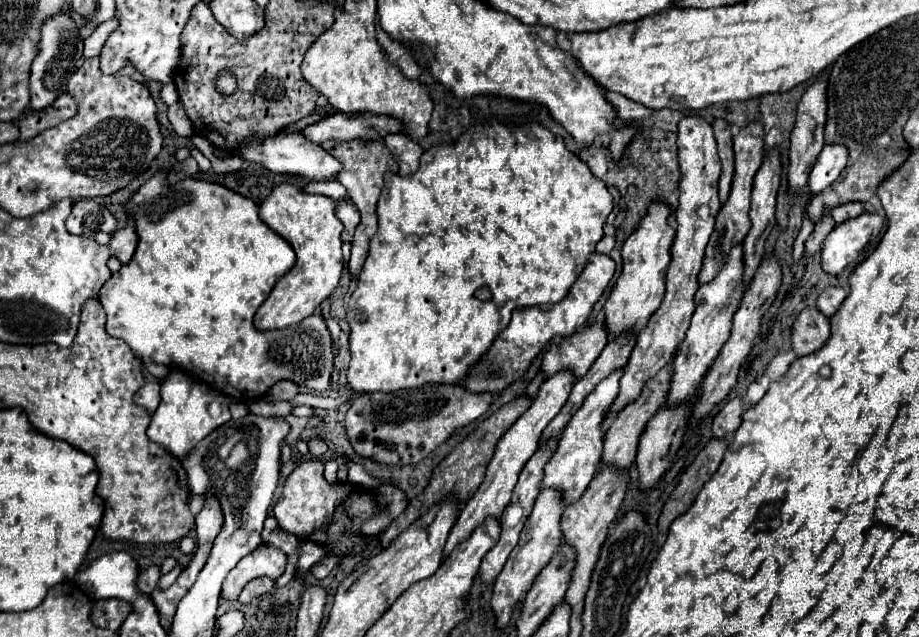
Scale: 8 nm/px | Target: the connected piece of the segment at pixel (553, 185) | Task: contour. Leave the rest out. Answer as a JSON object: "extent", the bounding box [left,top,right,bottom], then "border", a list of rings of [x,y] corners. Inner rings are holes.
{"extent":[346,118,612,394],"border":[[[494,118],[486,122],[466,130],[456,144],[440,144],[426,150],[420,158],[420,168],[412,176],[400,176],[400,174],[384,176],[382,194],[376,204],[378,232],[370,240],[370,254],[358,276],[356,290],[350,296],[348,314],[346,314],[346,322],[350,326],[348,342],[352,350],[348,384],[358,394],[376,392],[376,390],[390,392],[390,390],[414,388],[426,382],[456,384],[458,378],[462,378],[462,374],[466,374],[466,370],[470,370],[470,366],[490,348],[490,342],[496,338],[496,334],[506,328],[512,310],[516,310],[518,306],[540,306],[540,304],[560,302],[568,294],[574,280],[580,276],[588,256],[596,250],[598,240],[604,236],[602,226],[608,214],[612,212],[612,194],[608,192],[606,184],[598,180],[590,172],[590,168],[564,146],[564,140],[560,136],[554,136],[548,128],[540,126],[538,122],[530,122],[528,126],[518,126],[518,128],[508,128],[496,122]],[[482,286],[488,286],[492,292],[492,298],[486,302],[474,296],[474,292]]]}

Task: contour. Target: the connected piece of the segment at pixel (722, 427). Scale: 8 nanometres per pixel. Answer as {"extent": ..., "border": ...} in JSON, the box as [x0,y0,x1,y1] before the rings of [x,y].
{"extent":[712,398,742,438],"border":[[[734,398],[730,402],[724,404],[724,408],[714,416],[714,424],[712,424],[712,432],[716,438],[728,438],[732,432],[736,432],[736,428],[742,422],[742,398]]]}

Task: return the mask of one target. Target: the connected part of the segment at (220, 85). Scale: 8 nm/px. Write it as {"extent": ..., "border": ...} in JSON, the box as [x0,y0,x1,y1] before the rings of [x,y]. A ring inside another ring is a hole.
{"extent":[216,70,236,96],"border":[[[222,70],[216,76],[216,88],[218,88],[220,94],[226,94],[226,96],[234,94],[234,90],[236,90],[236,76],[230,74],[230,72],[226,72],[226,70]]]}

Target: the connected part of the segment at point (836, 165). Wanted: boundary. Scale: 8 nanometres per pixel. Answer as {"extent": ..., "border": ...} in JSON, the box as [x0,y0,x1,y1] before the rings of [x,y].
{"extent":[808,144,848,194],"border":[[[826,144],[822,148],[822,152],[818,154],[818,160],[810,172],[810,180],[808,180],[810,192],[818,194],[826,186],[830,186],[840,176],[846,162],[848,162],[848,148],[846,146]]]}

